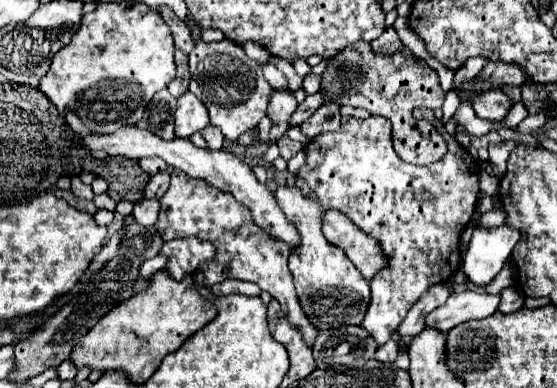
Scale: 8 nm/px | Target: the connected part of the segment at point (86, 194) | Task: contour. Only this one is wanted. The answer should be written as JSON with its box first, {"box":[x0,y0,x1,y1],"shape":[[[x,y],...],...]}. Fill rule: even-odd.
{"box":[70,175,94,201],"shape":[[[74,175],[74,177],[70,177],[70,181],[72,181],[72,187],[70,187],[70,191],[72,191],[72,195],[74,195],[74,197],[78,197],[78,199],[86,199],[86,201],[92,201],[92,197],[94,197],[94,193],[92,193],[92,189],[90,189],[90,185],[86,185],[86,183],[82,183],[78,175]]]}

